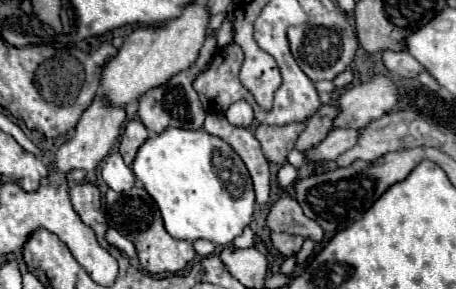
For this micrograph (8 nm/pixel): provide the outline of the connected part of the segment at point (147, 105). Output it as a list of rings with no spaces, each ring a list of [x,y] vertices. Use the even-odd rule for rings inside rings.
[[[217,30],[207,36],[197,62],[189,70],[185,70],[181,74],[175,74],[169,82],[157,86],[157,90],[149,90],[149,94],[143,94],[139,98],[137,114],[139,114],[139,120],[145,124],[147,130],[151,130],[151,132],[163,132],[167,126],[177,126],[177,128],[185,128],[185,130],[197,130],[197,128],[203,126],[205,110],[203,110],[203,106],[199,102],[197,92],[193,90],[191,82],[195,80],[195,76],[199,72],[203,72],[207,68],[207,64],[211,62],[211,56],[215,52],[215,48],[217,48]]]

